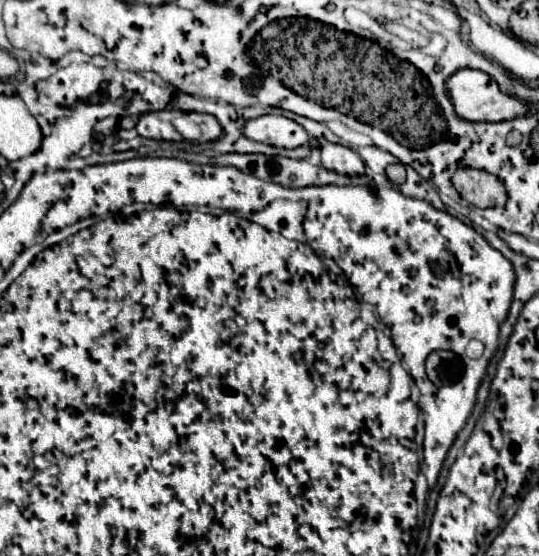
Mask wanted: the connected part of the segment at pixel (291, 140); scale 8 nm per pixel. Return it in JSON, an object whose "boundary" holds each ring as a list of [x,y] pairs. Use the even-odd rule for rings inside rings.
{"boundary":[[[261,115],[257,119],[249,119],[243,127],[243,135],[259,143],[287,149],[307,143],[307,131],[281,115]]]}

